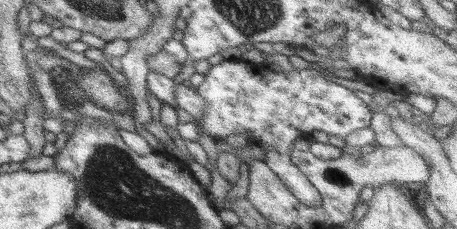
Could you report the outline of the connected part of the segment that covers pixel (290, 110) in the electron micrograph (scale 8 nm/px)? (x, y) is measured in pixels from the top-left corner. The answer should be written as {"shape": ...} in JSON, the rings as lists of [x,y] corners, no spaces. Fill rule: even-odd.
{"shape":[[[240,59],[223,60],[218,65],[213,65],[203,75],[203,81],[195,87],[204,106],[200,111],[199,119],[194,122],[197,124],[200,135],[219,140],[239,135],[255,148],[260,147],[259,151],[263,146],[262,162],[279,178],[289,193],[303,205],[317,207],[320,204],[318,191],[290,160],[290,152],[294,149],[292,142],[304,136],[308,137],[312,131],[325,133],[327,137],[335,136],[344,139],[349,133],[370,125],[372,109],[366,106],[353,91],[322,77],[319,73],[320,70],[293,68],[291,71],[282,73],[281,71],[270,71],[267,66],[264,67],[263,63],[259,66],[255,67]]]}

